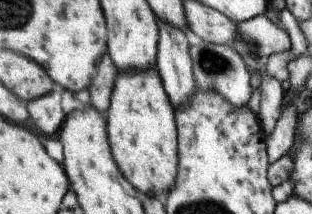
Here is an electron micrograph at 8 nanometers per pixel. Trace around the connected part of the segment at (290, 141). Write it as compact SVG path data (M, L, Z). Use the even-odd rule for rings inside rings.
M293 103L280 114L273 129L266 133L264 144L269 164L277 161L284 153L290 151L290 148L294 145L295 133L296 109Z

